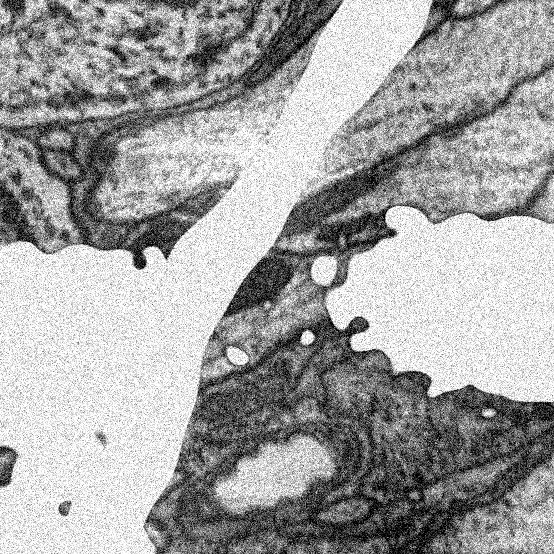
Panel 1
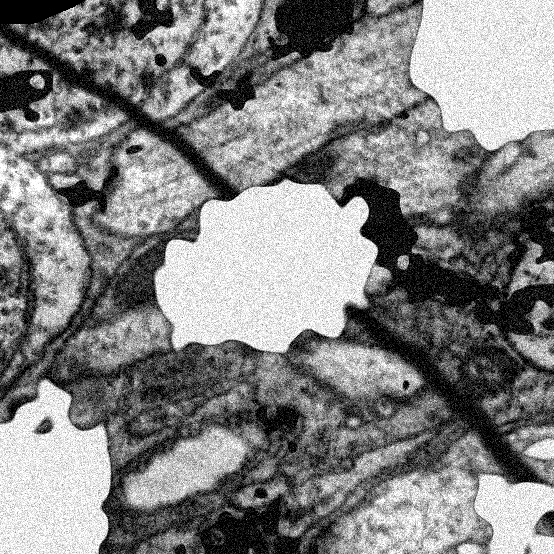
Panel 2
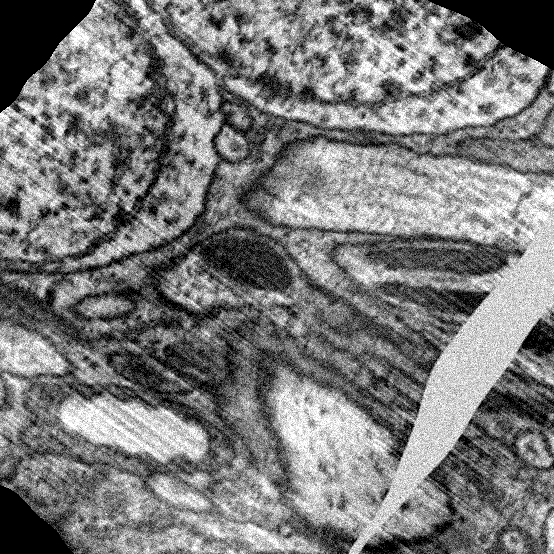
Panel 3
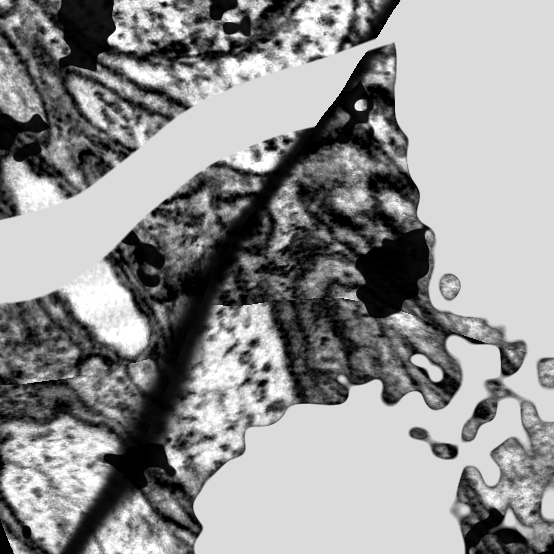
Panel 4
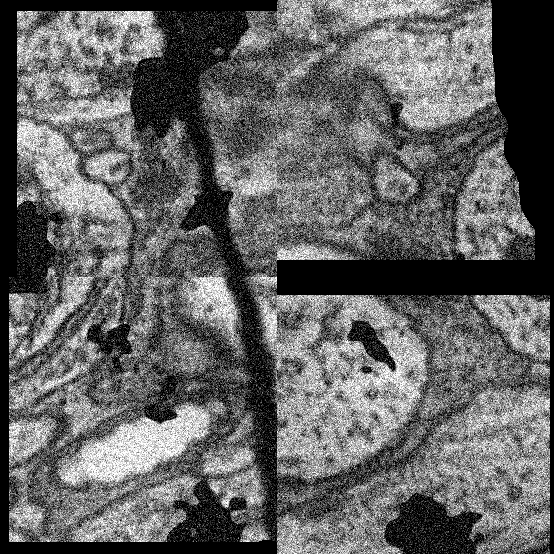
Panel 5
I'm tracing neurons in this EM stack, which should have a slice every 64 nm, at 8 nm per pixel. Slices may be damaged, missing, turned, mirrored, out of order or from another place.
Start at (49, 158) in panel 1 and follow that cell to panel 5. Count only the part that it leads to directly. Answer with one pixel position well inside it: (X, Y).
(112, 167)

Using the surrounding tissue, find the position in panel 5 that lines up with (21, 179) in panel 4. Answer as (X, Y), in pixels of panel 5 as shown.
(107, 457)

